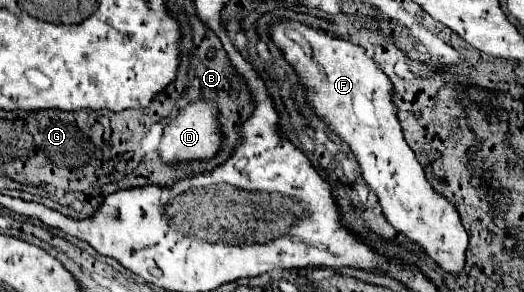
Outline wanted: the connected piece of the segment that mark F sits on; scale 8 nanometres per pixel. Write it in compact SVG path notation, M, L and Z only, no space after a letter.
M277 18L271 24L271 40L297 72L313 114L349 146L365 184L377 194L387 222L399 234L419 244L439 268L459 276L465 268L465 252L469 244L467 232L455 206L431 188L423 166L403 138L393 102L395 88L391 78L365 52L365 48L323 28Z

